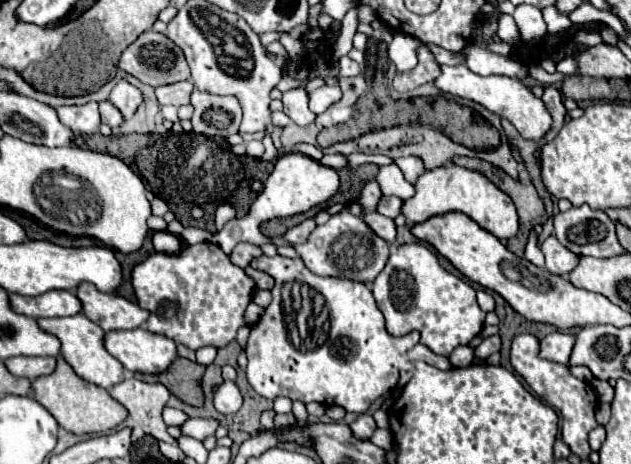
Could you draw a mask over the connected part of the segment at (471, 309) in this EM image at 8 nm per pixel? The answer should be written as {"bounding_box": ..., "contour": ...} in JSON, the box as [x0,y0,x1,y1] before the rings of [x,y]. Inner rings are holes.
{"bounding_box":[372,243,486,357],"contour":[[[422,243],[400,245],[372,281],[372,293],[392,335],[406,335],[408,331],[418,329],[422,335],[420,343],[444,357],[458,345],[470,343],[484,327],[486,313],[478,307],[472,285],[448,273],[440,265],[438,255]]]}

